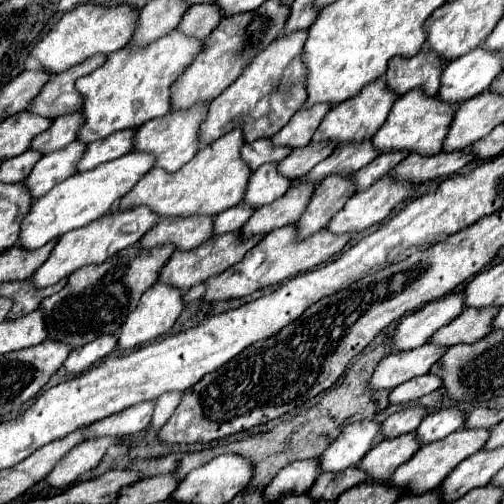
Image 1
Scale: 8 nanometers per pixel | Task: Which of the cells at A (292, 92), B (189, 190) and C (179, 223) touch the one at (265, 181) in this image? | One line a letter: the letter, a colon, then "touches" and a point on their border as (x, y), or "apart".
A: apart
B: touches (246, 186)
C: apart

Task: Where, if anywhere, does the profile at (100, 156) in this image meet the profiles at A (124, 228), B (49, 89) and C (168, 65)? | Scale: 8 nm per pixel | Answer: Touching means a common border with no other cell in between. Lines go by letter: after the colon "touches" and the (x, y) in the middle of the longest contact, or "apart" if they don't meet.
A: apart
B: apart
C: touches (112, 134)

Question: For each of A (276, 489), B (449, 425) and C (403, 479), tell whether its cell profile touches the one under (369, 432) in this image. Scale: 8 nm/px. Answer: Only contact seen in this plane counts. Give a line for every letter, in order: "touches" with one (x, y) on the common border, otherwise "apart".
A: touches (319, 464)
B: apart
C: apart

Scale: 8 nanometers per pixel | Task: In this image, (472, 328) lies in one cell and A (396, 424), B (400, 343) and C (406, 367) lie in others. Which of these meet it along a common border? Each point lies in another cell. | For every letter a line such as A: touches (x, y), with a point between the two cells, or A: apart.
A: apart
B: touches (447, 323)
C: touches (438, 344)

